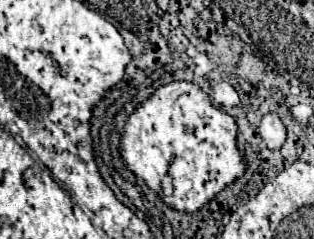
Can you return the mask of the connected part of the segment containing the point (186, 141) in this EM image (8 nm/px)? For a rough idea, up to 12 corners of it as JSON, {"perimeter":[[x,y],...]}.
{"perimeter":[[174,81],[130,115],[124,165],[192,213],[246,171],[236,121]]}

